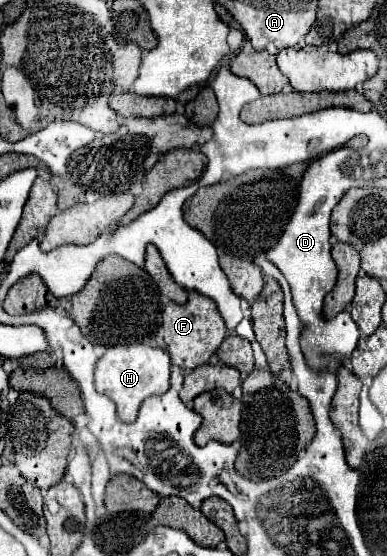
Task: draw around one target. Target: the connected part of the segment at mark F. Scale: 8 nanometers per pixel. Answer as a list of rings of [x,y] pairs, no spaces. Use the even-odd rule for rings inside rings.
[[[189,292],[187,304],[169,302],[163,310],[163,324],[157,330],[157,346],[169,352],[171,362],[183,370],[193,370],[201,364],[207,364],[211,354],[219,348],[227,334],[227,326],[213,300],[199,292]],[[221,338],[221,340],[217,340]]]

